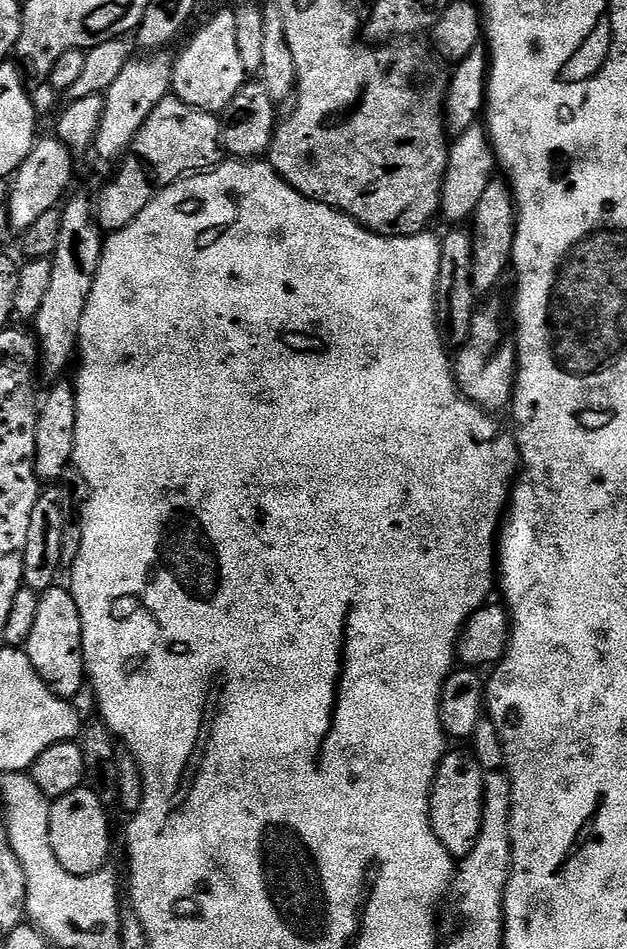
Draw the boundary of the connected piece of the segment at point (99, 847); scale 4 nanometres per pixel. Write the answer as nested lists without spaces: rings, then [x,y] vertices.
[[[82,786],[62,798],[51,801],[48,809],[48,833],[54,858],[70,874],[86,876],[102,871],[109,863],[108,851],[112,848],[112,836],[108,833],[109,809],[92,792]]]

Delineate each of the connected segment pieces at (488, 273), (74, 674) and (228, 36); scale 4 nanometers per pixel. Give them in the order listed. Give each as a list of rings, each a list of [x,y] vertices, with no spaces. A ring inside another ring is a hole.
[[[494,178],[490,186],[486,186],[486,191],[479,200],[476,211],[470,217],[470,231],[474,242],[474,266],[472,267],[472,285],[476,287],[477,293],[492,292],[496,288],[496,283],[504,276],[504,271],[509,271],[512,263],[512,251],[514,250],[514,238],[516,237],[516,200],[512,196],[512,189],[509,181],[504,178]]]
[[[53,586],[39,593],[34,628],[30,633],[26,651],[34,670],[46,682],[56,696],[71,701],[86,688],[84,670],[84,647],[82,646],[82,614],[78,614],[78,602],[74,602],[67,587]]]
[[[232,10],[216,12],[189,38],[188,45],[180,52],[180,57],[178,55],[175,57],[172,66],[172,92],[175,99],[195,108],[201,108],[203,112],[220,114],[228,109],[230,102],[238,95],[245,82],[246,73],[242,66],[242,58],[238,54],[236,13]]]

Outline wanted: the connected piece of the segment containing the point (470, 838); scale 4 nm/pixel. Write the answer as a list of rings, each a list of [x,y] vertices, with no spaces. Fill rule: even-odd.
[[[451,749],[440,760],[432,782],[431,826],[442,846],[454,858],[468,856],[480,836],[484,812],[484,774],[479,760],[471,751]]]

